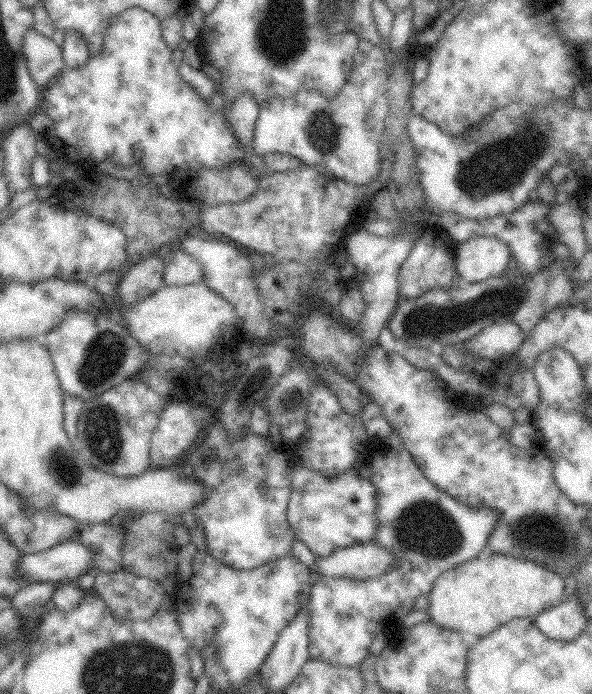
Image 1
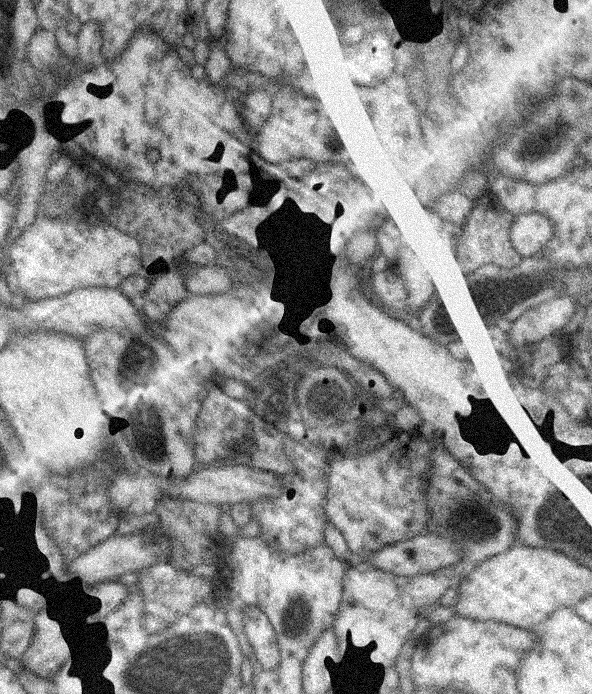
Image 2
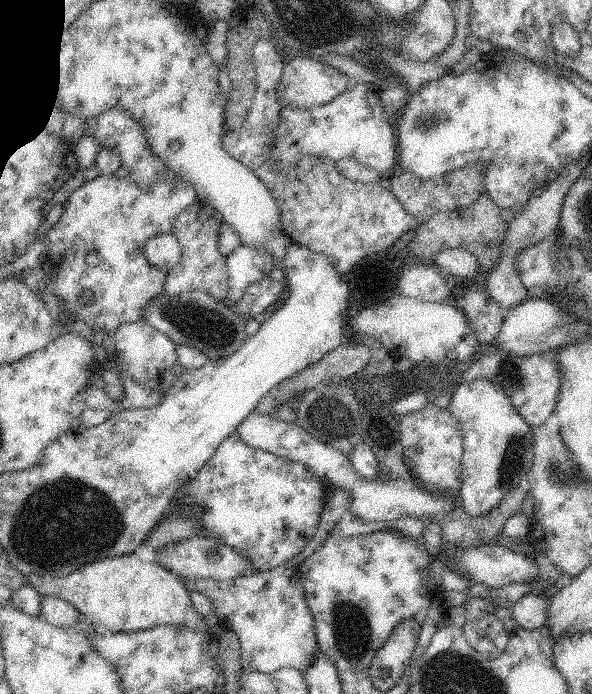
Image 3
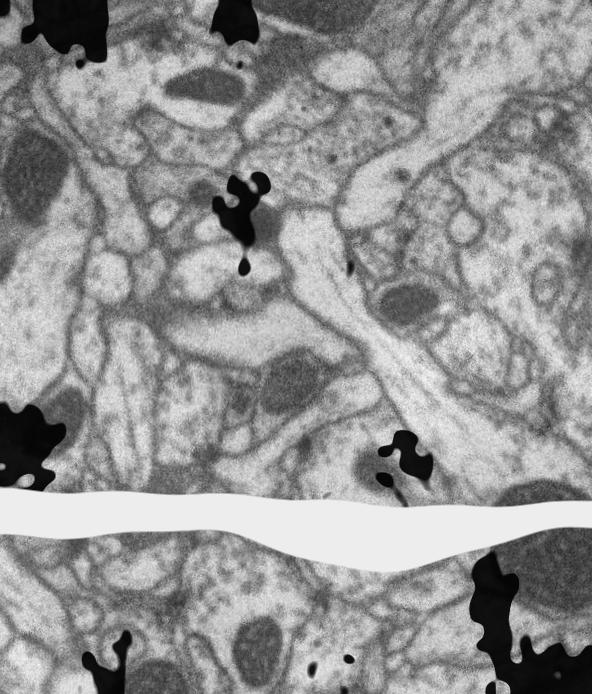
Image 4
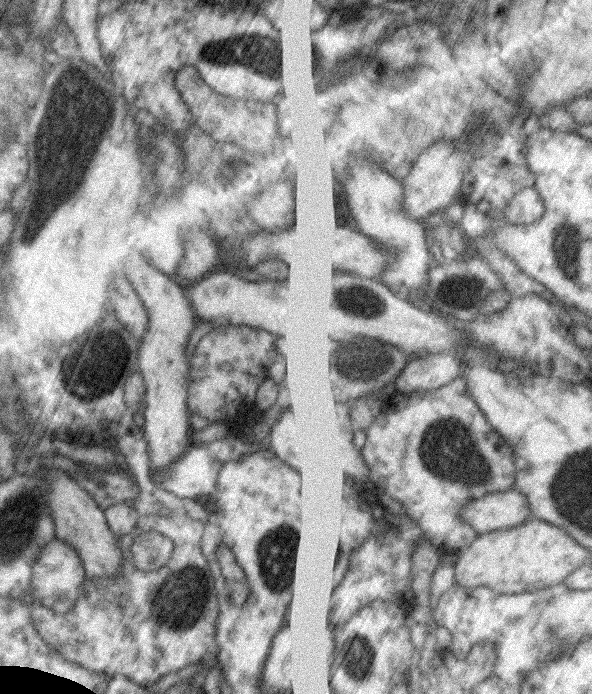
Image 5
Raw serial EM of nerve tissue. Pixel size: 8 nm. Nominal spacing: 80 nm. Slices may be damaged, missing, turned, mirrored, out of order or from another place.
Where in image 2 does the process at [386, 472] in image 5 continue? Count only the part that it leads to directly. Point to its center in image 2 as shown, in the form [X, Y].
[373, 499]

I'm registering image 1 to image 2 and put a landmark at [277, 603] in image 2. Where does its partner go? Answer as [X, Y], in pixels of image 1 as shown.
[232, 611]

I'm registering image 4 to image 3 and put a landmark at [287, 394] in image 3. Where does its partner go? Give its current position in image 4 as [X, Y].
[334, 352]

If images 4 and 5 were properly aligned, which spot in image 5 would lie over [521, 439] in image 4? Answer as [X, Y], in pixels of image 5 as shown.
[584, 403]

